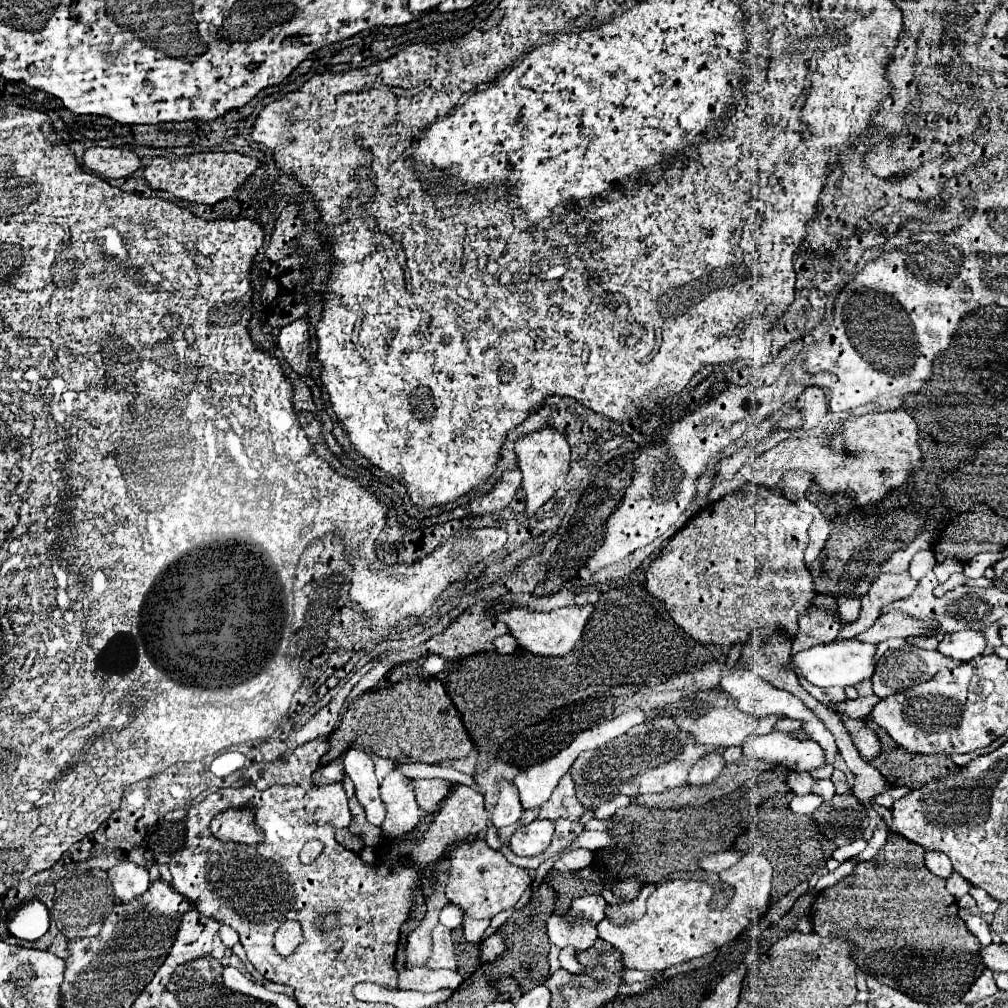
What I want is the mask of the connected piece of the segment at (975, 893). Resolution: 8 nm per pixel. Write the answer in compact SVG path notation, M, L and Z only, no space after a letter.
M973 886L971 890L969 890L969 894L975 898L975 902L977 902L977 908L981 910L981 912L985 912L985 914L993 914L997 908L999 908L999 900L995 900L995 898L991 898L983 888L977 888L977 886Z

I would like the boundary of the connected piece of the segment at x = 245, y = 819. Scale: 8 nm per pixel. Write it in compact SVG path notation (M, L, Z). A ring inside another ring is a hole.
M229 808L223 814L215 816L211 822L211 832L219 840L233 840L233 842L247 842L247 844L259 844L263 842L263 832L253 824L253 814L249 808L235 810Z

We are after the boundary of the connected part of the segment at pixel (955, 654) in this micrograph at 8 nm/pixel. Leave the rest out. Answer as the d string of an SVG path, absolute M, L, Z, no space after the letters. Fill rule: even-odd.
M961 630L955 634L947 634L943 636L943 640L939 642L939 652L943 652L945 656L951 656L955 660L971 660L979 654L983 654L985 650L985 636L977 630Z

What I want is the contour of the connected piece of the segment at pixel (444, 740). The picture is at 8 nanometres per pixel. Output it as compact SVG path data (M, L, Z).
M401 680L393 688L369 690L353 700L343 714L339 728L329 736L331 748L323 756L321 766L339 758L355 740L393 762L437 764L443 760L465 758L475 748L463 728L459 712L439 680Z

